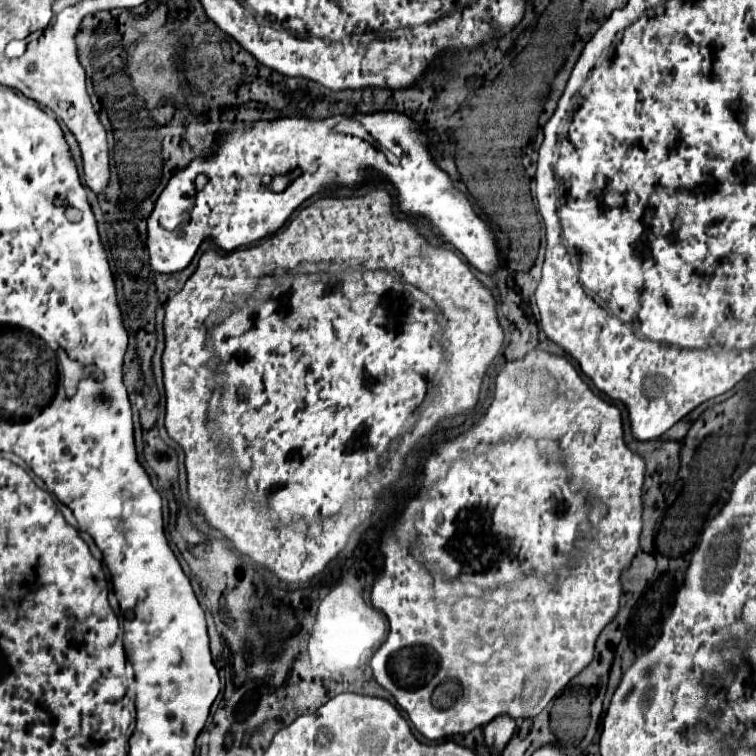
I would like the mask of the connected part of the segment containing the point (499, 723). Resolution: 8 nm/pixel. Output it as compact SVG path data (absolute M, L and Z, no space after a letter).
M502 714L502 716L496 716L492 722L486 724L484 728L484 738L486 738L486 744L490 748L494 748L496 752L502 752L504 744L508 744L510 736L514 734L514 728L516 728L516 720L508 714Z

